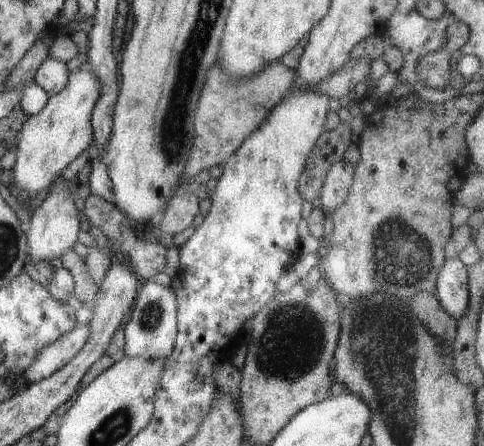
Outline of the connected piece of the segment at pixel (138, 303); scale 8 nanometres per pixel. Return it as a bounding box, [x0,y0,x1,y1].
[124,281,177,360]

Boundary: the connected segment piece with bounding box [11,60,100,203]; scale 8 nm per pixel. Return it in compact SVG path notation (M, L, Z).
M86 60L76 72L69 71L66 86L58 94L50 96L46 106L38 114L28 115L24 120L24 124L22 124L16 138L18 145L17 158L15 167L12 170L11 180L18 190L30 194L30 198L27 200L37 203L58 181L62 170L70 162L76 160L88 148L89 144L93 143L92 110L94 110L94 106L98 102L98 96L100 96L100 82L92 72L90 60Z

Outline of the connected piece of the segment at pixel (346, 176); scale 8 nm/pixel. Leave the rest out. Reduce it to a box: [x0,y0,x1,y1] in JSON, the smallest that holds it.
[321,158,355,213]

